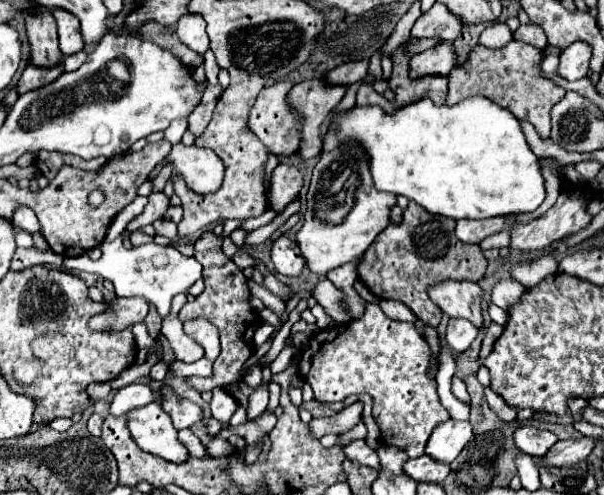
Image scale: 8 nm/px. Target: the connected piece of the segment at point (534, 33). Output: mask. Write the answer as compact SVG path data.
M533 23L521 24L520 27L513 32L513 38L530 44L538 49L544 49L548 42L542 28Z

